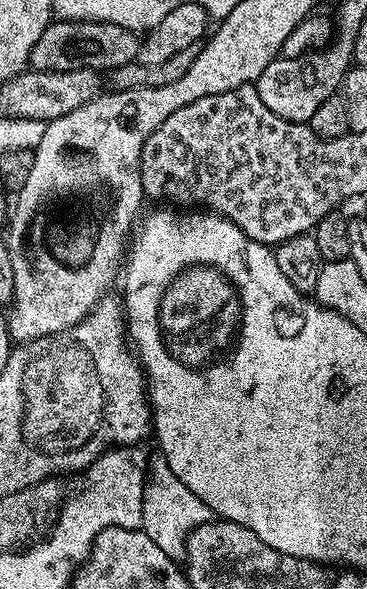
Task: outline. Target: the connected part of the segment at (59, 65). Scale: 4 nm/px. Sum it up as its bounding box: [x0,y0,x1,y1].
[28,19,141,74]

